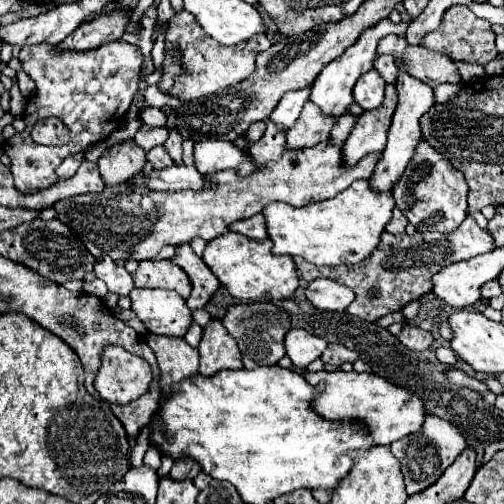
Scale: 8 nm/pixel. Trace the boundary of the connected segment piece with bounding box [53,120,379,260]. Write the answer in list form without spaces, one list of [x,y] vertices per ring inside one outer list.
[[[265,120],[265,122],[267,122],[267,130],[265,130],[263,138],[257,144],[249,144],[249,148],[247,148],[247,152],[257,162],[257,170],[247,178],[235,174],[233,170],[223,170],[223,172],[211,174],[209,178],[217,184],[213,184],[213,188],[201,190],[201,192],[193,192],[193,190],[157,192],[157,190],[143,190],[143,186],[123,184],[123,186],[115,186],[115,188],[105,188],[99,196],[83,194],[83,196],[73,196],[73,198],[55,202],[53,208],[57,210],[57,218],[75,232],[75,236],[85,244],[85,248],[97,260],[103,254],[111,256],[113,260],[129,260],[129,258],[131,260],[147,260],[147,258],[155,258],[159,254],[159,250],[167,244],[191,242],[195,236],[209,242],[209,240],[225,234],[235,220],[251,218],[253,214],[261,212],[265,206],[269,206],[277,200],[299,208],[299,206],[307,206],[311,202],[317,202],[317,200],[333,198],[335,194],[339,194],[347,186],[351,186],[355,180],[371,178],[371,174],[375,170],[379,154],[369,154],[353,168],[343,168],[341,166],[341,148],[331,146],[329,142],[321,142],[321,144],[305,148],[305,150],[289,152],[285,148],[285,134],[279,132],[271,120]]]

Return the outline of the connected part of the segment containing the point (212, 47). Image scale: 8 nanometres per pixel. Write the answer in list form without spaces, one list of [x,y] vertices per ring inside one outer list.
[[[185,10],[177,12],[169,20],[169,30],[165,34],[165,40],[167,40],[167,50],[171,50],[179,44],[179,50],[183,56],[181,60],[183,60],[185,74],[179,76],[173,84],[173,88],[169,90],[169,94],[179,96],[181,102],[189,102],[189,100],[195,100],[201,96],[209,96],[209,94],[217,92],[219,88],[227,88],[235,82],[241,82],[243,78],[247,78],[255,70],[255,56],[271,46],[271,42],[265,34],[257,34],[255,38],[251,38],[245,44],[221,46],[209,34],[203,34],[199,22],[195,22],[195,16],[187,14]]]

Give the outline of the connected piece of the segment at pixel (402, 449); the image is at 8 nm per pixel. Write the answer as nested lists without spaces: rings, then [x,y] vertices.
[[[431,414],[427,416],[423,430],[419,434],[411,434],[411,436],[401,438],[391,444],[391,452],[395,454],[395,458],[401,464],[401,472],[405,476],[405,486],[407,486],[409,496],[417,494],[417,492],[429,488],[433,482],[437,482],[439,476],[455,462],[455,458],[465,448],[467,448],[467,444],[465,444],[465,438],[461,436],[461,432],[453,424],[449,424],[437,416],[431,416]]]

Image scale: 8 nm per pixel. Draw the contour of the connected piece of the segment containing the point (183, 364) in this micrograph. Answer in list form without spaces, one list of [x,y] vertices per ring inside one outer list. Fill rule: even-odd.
[[[147,334],[147,344],[157,356],[157,362],[161,368],[159,386],[165,396],[171,394],[173,384],[197,374],[199,354],[183,338]]]

